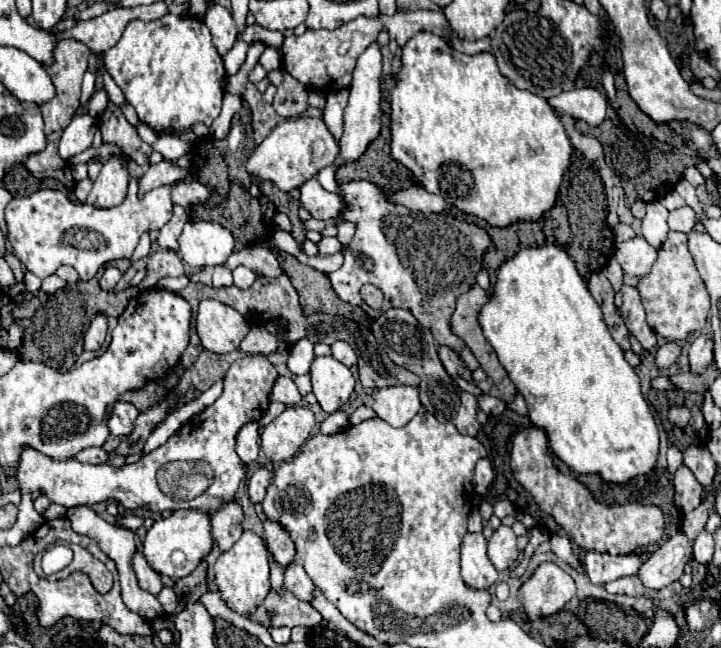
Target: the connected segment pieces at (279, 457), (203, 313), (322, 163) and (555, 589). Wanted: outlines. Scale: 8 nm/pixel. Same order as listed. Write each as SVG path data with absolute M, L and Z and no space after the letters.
M307 405L287 407L277 419L263 427L261 447L265 457L273 463L291 459L309 439L313 427L315 415Z
M203 299L197 309L195 329L201 345L213 353L231 353L249 331L249 323L233 307L215 299Z
M293 117L281 121L257 149L251 153L247 161L247 171L255 175L261 181L271 181L281 191L291 191L295 187L301 187L305 181L315 177L323 167L333 165L337 159L339 145L325 127L323 119L313 117Z
M541 563L519 589L519 601L529 619L553 615L575 595L575 581L555 563Z

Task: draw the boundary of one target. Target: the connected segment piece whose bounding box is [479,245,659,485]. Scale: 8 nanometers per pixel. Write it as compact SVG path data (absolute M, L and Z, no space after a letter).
M555 245L521 249L513 261L505 261L499 269L493 297L481 309L479 323L509 379L523 395L529 419L535 427L545 429L549 447L571 471L597 473L607 483L625 485L637 475L649 475L655 469L659 429L653 411L643 399L635 369L625 361L623 349L609 335L599 305L565 249Z

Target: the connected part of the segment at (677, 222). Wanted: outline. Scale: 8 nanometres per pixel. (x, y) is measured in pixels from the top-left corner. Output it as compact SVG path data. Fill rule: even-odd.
M689 205L669 213L669 229L673 229L673 231L691 231L695 221L697 221L695 211Z

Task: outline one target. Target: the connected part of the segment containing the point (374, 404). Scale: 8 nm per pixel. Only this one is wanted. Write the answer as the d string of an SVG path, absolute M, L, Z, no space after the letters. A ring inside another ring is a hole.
M407 385L383 387L383 389L373 391L369 405L377 413L379 419L387 421L393 427L403 427L421 409L419 389L407 387Z

